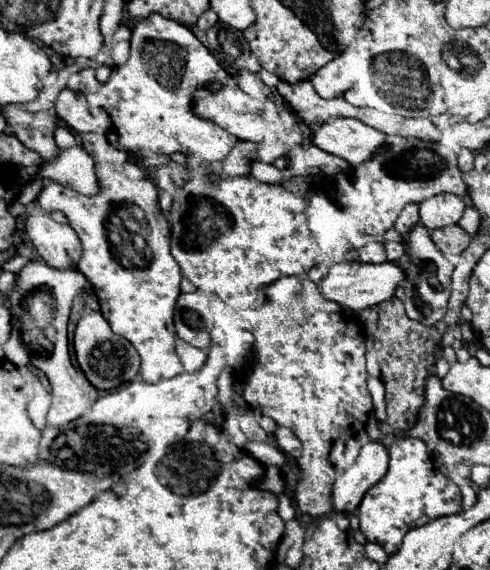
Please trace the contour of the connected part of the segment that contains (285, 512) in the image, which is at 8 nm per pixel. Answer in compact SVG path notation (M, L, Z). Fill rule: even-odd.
M278 493L276 499L278 499L278 509L276 509L278 515L280 515L284 521L288 521L288 519L292 517L292 513L294 513L292 507L290 507L290 503L288 503L288 499L286 499L282 493Z

